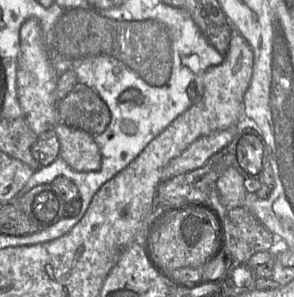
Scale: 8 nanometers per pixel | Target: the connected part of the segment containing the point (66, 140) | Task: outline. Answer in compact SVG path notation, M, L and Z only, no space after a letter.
M57 124L54 131L60 143L60 157L72 169L87 172L101 168L101 152L92 135L65 124Z

